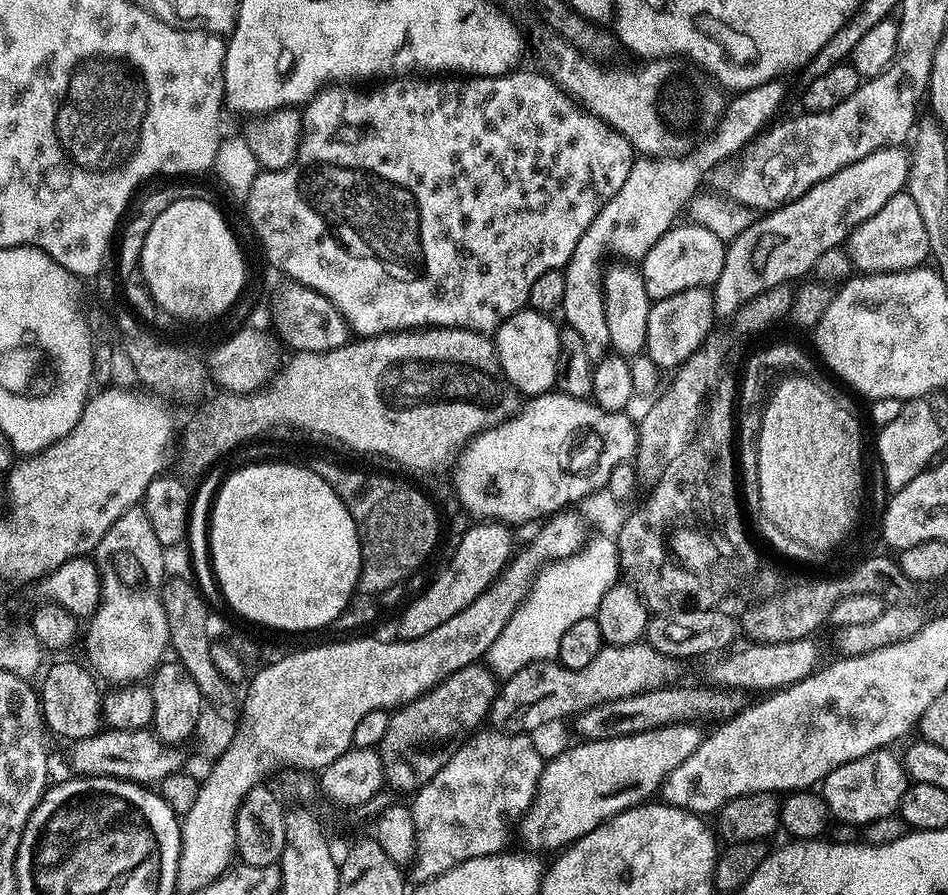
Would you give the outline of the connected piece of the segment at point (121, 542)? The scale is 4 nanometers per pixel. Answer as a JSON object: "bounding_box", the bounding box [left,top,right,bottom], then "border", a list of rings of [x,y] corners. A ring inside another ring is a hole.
{"bounding_box":[82,506,169,686],"border":[[[142,506],[122,514],[96,547],[100,600],[87,621],[88,633],[83,633],[82,644],[84,640],[87,667],[105,685],[132,686],[147,681],[169,651],[169,623],[160,593],[164,588],[164,551]]]}

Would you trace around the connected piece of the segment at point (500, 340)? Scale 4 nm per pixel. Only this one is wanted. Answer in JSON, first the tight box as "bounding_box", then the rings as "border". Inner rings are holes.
{"bounding_box":[494,310,561,398],"border":[[[521,310],[500,323],[494,333],[496,353],[509,380],[521,397],[531,398],[556,388],[556,375],[561,370],[560,328],[551,315],[533,310]]]}

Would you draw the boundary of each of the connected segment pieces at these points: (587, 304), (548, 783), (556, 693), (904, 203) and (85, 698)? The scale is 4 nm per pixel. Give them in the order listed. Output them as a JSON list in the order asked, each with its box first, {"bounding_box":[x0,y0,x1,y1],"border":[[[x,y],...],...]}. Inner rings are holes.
[{"bounding_box":[562,78,788,362],"border":[[[777,78],[762,82],[762,86],[735,93],[727,101],[720,127],[692,155],[681,158],[633,159],[630,174],[626,182],[622,182],[622,190],[618,190],[618,194],[614,194],[614,198],[610,198],[610,202],[602,206],[594,222],[590,222],[586,234],[582,234],[578,246],[574,246],[574,254],[562,269],[565,278],[562,315],[564,314],[563,323],[567,327],[578,330],[578,338],[582,338],[582,346],[586,346],[586,354],[593,362],[609,355],[610,352],[610,329],[606,326],[600,255],[603,252],[613,252],[616,255],[613,257],[627,258],[632,262],[643,258],[673,227],[676,214],[679,210],[681,213],[688,199],[701,191],[700,179],[715,164],[728,159],[731,161],[743,152],[781,115],[780,107],[788,96],[788,88],[784,82],[783,79]]]},{"bounding_box":[518,722,702,853],"border":[[[692,722],[667,724],[661,728],[651,728],[642,734],[630,734],[626,738],[576,742],[573,748],[558,753],[553,760],[549,759],[545,763],[536,787],[536,798],[518,825],[518,836],[532,847],[529,849],[539,850],[541,853],[548,852],[551,848],[563,850],[578,838],[590,834],[590,830],[594,830],[599,824],[605,824],[611,816],[655,797],[652,795],[661,791],[668,775],[678,770],[678,766],[682,766],[682,762],[686,762],[686,758],[690,758],[694,750],[698,750],[702,732],[696,727]]]},{"bounding_box":[487,643,661,734],"border":[[[643,643],[627,644],[622,648],[605,646],[582,670],[563,668],[556,660],[539,660],[530,666],[522,666],[518,674],[507,677],[499,685],[494,702],[488,711],[487,723],[497,732],[532,734],[543,724],[555,720],[575,718],[580,713],[602,702],[614,702],[618,698],[630,698],[653,687],[656,667],[661,657]]]},{"bounding_box":[846,190,930,273],"border":[[[907,190],[894,194],[878,214],[866,218],[848,237],[846,247],[853,269],[861,273],[900,272],[921,267],[929,259],[930,243],[917,203]]]},{"bounding_box":[38,660,102,742],"border":[[[60,660],[57,664],[50,664],[43,669],[42,679],[44,678],[44,681],[38,684],[40,711],[44,714],[47,731],[65,736],[68,742],[95,736],[102,728],[101,685],[97,683],[93,673],[81,661],[81,665],[76,660]]]}]

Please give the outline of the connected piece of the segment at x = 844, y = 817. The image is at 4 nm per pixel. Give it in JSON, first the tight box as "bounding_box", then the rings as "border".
{"bounding_box":[822,748,909,826],"border":[[[879,748],[835,768],[822,781],[822,795],[833,821],[865,826],[876,819],[893,815],[899,809],[900,799],[909,783],[901,757],[897,753],[895,756],[888,748]]]}

